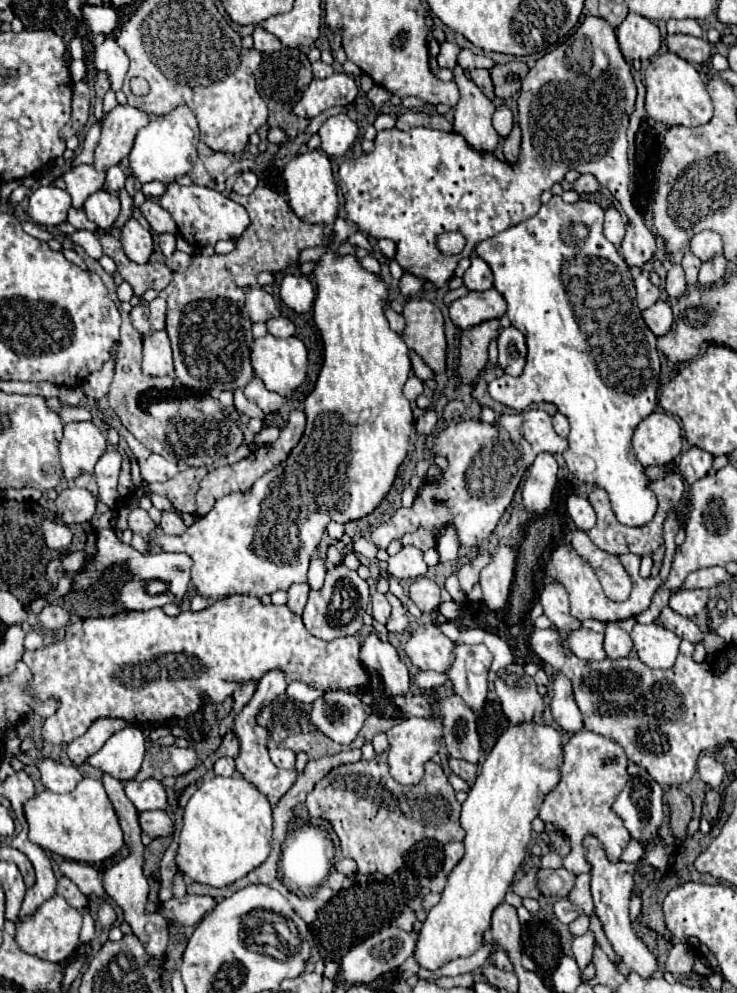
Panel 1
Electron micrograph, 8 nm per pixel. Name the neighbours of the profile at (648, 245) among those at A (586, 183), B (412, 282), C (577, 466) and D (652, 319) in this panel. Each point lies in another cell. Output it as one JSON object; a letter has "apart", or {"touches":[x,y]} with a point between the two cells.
{"A":{"touches":[594,176]},"B":{"touches":[415,275]},"C":{"touches":[507,228]},"D":"apart"}

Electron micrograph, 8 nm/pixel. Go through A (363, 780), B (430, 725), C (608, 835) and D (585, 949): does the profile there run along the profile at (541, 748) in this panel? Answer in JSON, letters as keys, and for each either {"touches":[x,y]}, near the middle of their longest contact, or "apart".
{"A":{"touches":[461,824]},"B":"apart","C":{"touches":[557,784]},"D":"apart"}

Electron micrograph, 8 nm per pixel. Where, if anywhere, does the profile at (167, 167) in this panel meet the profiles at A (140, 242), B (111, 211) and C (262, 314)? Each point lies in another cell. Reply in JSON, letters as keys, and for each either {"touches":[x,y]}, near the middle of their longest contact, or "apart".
{"A":"apart","B":"apart","C":"apart"}

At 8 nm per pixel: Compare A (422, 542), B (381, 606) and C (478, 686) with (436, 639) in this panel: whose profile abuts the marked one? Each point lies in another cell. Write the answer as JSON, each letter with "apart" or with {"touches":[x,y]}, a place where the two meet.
{"A":"apart","B":"apart","C":{"touches":[454,659]}}

